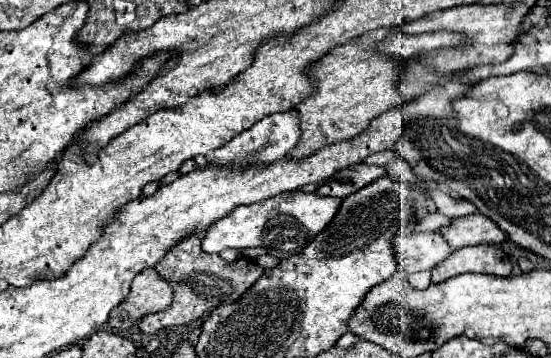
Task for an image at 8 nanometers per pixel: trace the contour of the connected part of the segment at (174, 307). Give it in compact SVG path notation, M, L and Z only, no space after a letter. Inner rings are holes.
M199 230L195 234L191 234L191 238L183 238L183 242L175 244L163 256L163 262L159 262L155 266L155 270L161 278L167 278L167 282L171 282L173 304L163 312L147 314L145 318L141 318L141 322L139 322L141 334L155 334L161 328L191 324L191 322L199 320L205 312L215 310L219 304L231 304L233 300L237 300L263 274L263 268L259 268L249 258L237 258L235 262L225 262L219 254L203 252Z

